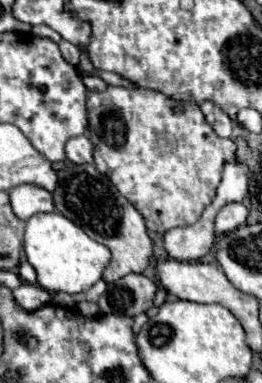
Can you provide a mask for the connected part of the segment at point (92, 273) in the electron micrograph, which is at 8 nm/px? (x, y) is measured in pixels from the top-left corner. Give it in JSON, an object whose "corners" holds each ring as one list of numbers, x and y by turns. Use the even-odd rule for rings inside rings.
{"corners":[[39,213,33,215,25,225,25,243,23,243,27,261,37,271,37,281,49,293,85,293,89,291,99,279,109,263,111,251,101,243,93,241,81,227,69,221,65,215,53,213]]}

